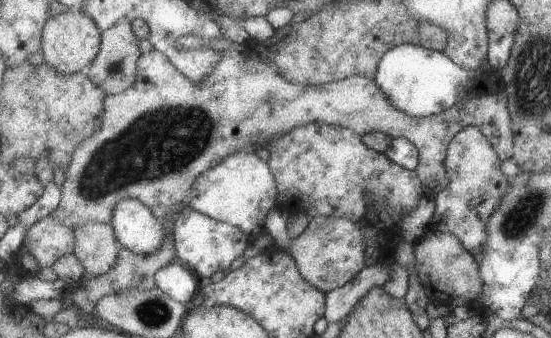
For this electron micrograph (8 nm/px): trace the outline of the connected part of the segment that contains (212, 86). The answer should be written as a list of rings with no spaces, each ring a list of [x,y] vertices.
[[[250,37],[240,44],[220,38],[207,41],[206,44],[212,50],[222,52],[222,60],[216,64],[214,72],[206,76],[200,84],[192,82],[184,72],[180,72],[172,64],[166,53],[156,48],[140,56],[138,78],[134,86],[128,88],[126,92],[107,95],[102,128],[76,148],[70,166],[64,172],[60,206],[50,216],[54,216],[60,224],[76,230],[78,226],[90,224],[92,220],[112,225],[112,218],[120,200],[128,198],[141,200],[150,208],[162,205],[170,209],[188,200],[192,187],[200,176],[222,164],[228,156],[238,154],[244,149],[264,153],[272,138],[292,132],[294,128],[308,126],[309,122],[350,128],[360,136],[376,131],[394,138],[411,140],[419,148],[420,162],[417,171],[424,187],[424,195],[433,200],[450,186],[446,157],[452,140],[465,128],[471,126],[481,128],[501,160],[508,160],[514,156],[515,132],[512,132],[509,92],[482,93],[470,100],[454,104],[448,110],[420,118],[410,116],[408,112],[396,108],[396,105],[392,104],[388,96],[382,92],[382,88],[368,77],[354,75],[334,84],[293,88],[293,85],[282,77],[274,62],[270,63],[268,60],[258,62],[250,58],[252,52],[258,48],[258,44],[264,42]]]

